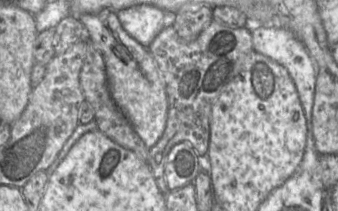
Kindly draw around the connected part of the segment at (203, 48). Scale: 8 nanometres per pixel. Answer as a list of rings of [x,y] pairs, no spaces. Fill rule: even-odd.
[[[213,20],[194,41],[188,42],[179,37],[173,25],[170,25],[155,37],[148,51],[153,56],[162,76],[168,99],[166,127],[159,141],[149,149],[148,166],[158,189],[167,195],[170,192],[165,179],[167,155],[171,148],[180,142],[189,142],[200,157],[208,154],[212,105],[225,86],[239,73],[244,59],[254,51],[252,33],[248,27],[231,28]]]

